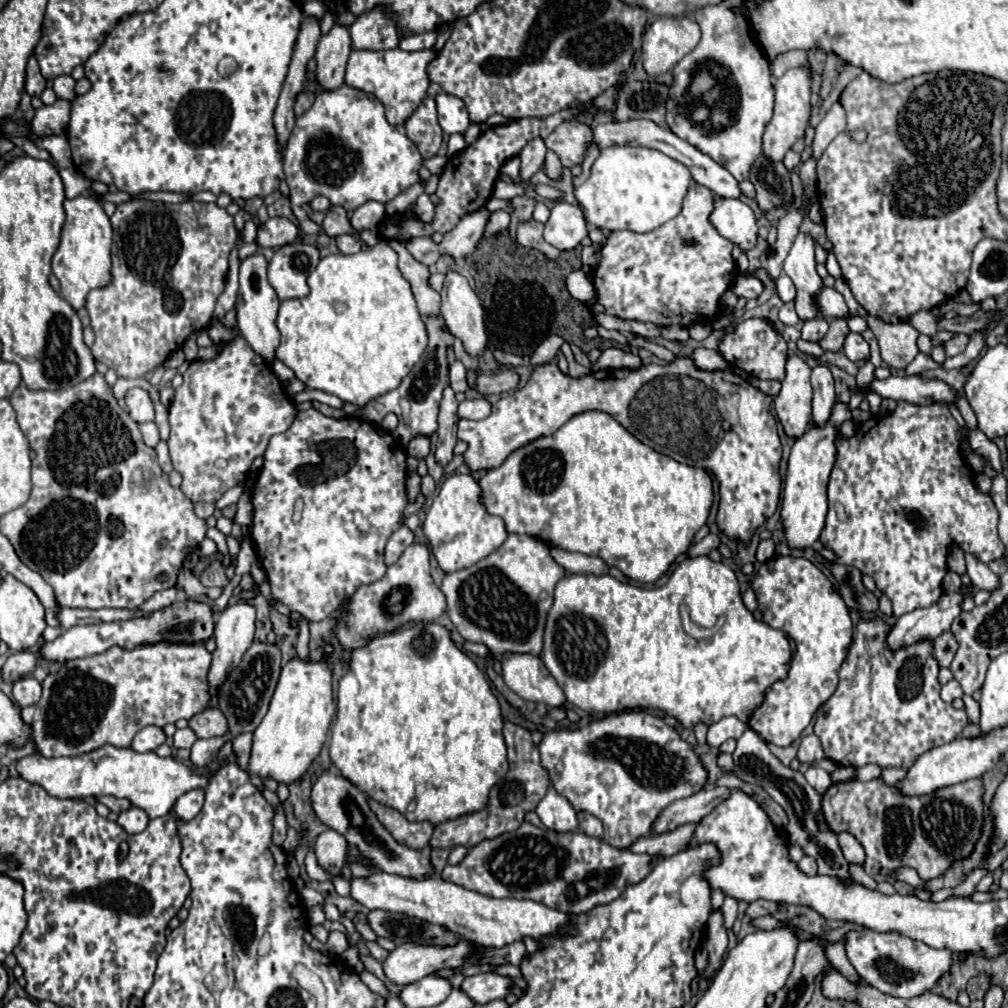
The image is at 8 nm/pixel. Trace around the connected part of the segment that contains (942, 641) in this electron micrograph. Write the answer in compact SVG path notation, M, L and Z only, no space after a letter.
M952 631L942 633L940 637L936 637L936 641L934 641L934 657L938 659L940 667L950 667L952 665L956 649L958 649L958 641L956 641L956 637L952 637Z

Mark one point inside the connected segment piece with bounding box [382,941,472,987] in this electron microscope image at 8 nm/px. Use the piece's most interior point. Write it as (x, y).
(407, 964)

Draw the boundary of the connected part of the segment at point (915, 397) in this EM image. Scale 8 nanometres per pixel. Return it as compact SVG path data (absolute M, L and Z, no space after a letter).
M918 375L912 377L888 377L884 381L874 379L872 383L868 383L868 387L872 387L876 393L880 393L882 397L888 399L900 399L900 401L910 401L910 403L930 403L930 401L944 401L944 403L952 403L956 393L952 387L948 387L942 381L924 381Z

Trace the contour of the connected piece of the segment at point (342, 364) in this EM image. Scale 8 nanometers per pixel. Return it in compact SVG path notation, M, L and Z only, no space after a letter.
M378 241L372 249L354 255L340 253L322 257L318 267L308 275L310 293L304 299L286 299L280 303L276 325L282 339L276 349L276 359L290 367L310 389L336 395L344 403L364 405L396 389L416 361L420 361L428 345L426 327L418 315L412 289L396 263L396 251L386 241Z

